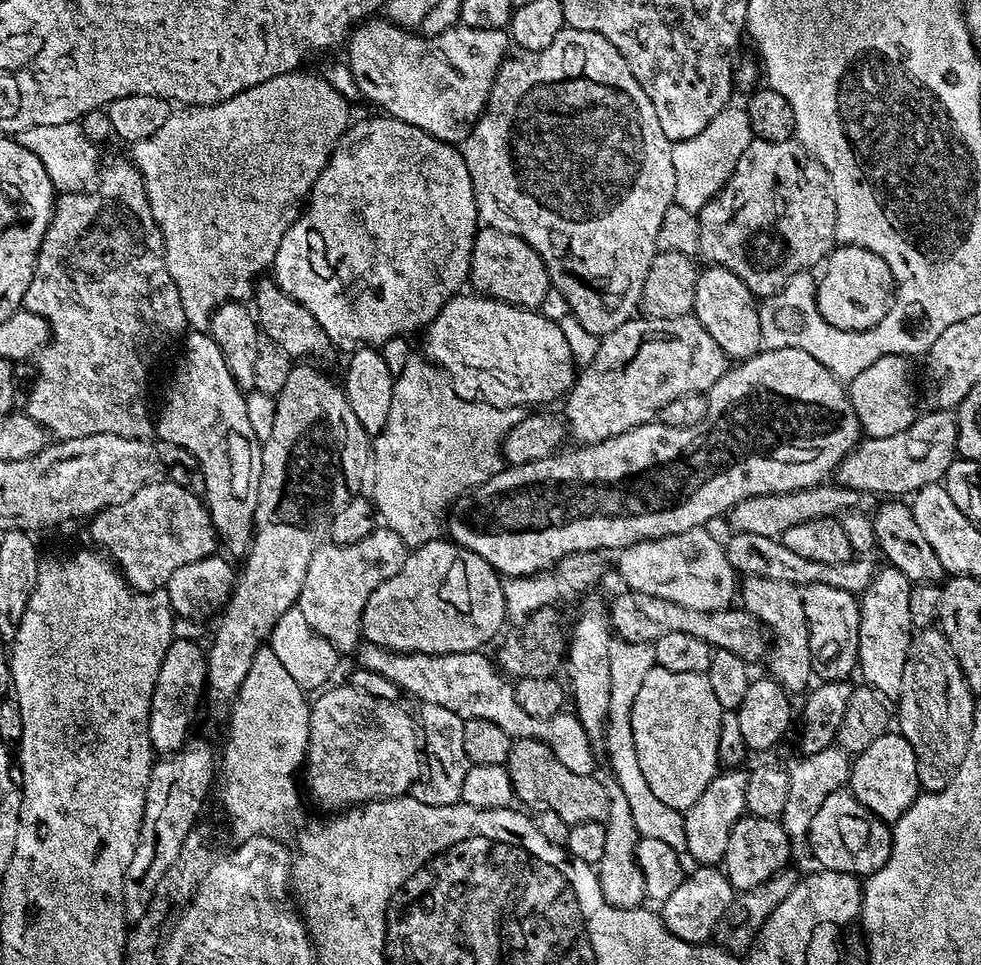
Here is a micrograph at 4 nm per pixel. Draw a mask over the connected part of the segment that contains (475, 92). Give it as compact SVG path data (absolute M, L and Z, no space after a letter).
M369 18L353 27L346 37L348 69L358 82L364 100L373 100L381 113L398 118L410 126L418 126L444 143L455 145L468 137L488 95L500 64L510 48L507 31L484 30L457 26L437 36L426 36L416 30L401 28L387 18Z

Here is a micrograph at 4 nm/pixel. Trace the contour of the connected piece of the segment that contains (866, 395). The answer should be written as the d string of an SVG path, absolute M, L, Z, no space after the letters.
M889 354L851 377L846 388L848 400L865 437L886 438L890 434L898 434L898 430L906 430L906 426L916 421L918 380L912 377L912 368L908 364L911 363L905 357Z

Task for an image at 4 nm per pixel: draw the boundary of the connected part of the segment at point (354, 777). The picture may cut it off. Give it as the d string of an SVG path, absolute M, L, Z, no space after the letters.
M328 686L323 689L313 699L310 704L310 734L308 735L308 755L306 757L306 776L308 772L308 788L312 791L312 796L320 800L324 808L328 810L343 810L349 806L359 806L368 803L369 800L379 800L390 796L405 795L411 789L412 785L422 776L422 744L418 739L418 724L415 719L408 717L408 712L398 705L392 704L391 699L383 700L374 698L374 694L362 694L362 690L345 686L345 688L332 688Z

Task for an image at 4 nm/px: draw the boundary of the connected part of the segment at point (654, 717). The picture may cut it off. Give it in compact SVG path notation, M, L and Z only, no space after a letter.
M655 667L646 674L634 698L632 733L642 775L666 806L688 808L717 775L718 730L724 713L703 672L677 674Z

